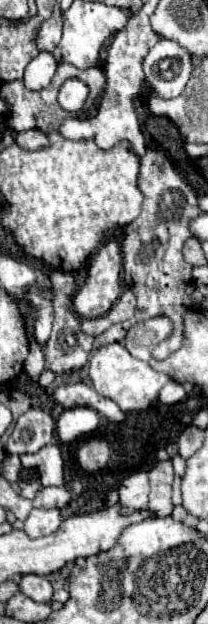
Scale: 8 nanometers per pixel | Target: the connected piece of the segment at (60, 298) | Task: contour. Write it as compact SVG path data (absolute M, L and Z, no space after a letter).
M53 272L51 276L51 284L53 284L53 306L55 306L55 322L53 322L53 332L51 338L45 346L45 358L47 358L47 368L51 368L55 374L63 374L63 372L71 372L75 368L81 368L87 364L91 348L93 348L93 336L85 334L81 330L81 318L73 312L73 294L77 290L77 282L71 274L67 272Z

